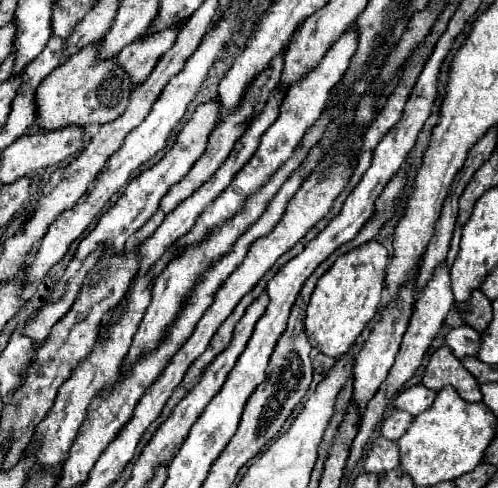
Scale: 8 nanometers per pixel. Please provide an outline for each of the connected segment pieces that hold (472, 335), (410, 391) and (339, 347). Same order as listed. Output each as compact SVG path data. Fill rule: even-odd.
M463 324L447 334L447 346L453 350L457 358L467 358L467 356L477 356L481 348L481 334L473 330L471 326Z
M417 384L417 386L411 386L405 392L401 392L395 398L395 406L413 414L413 416L419 416L427 408L431 408L435 396L437 396L435 390L427 390L423 384Z
M371 240L337 258L335 264L319 278L305 316L307 340L313 348L321 350L325 356L337 358L355 344L367 322L377 314L381 306L387 262L387 250L377 240Z

